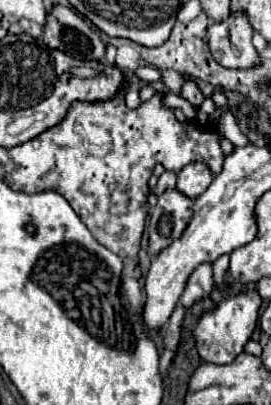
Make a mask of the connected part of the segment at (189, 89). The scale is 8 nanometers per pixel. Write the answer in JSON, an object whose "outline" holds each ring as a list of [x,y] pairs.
{"outline":[[[192,79],[184,81],[184,85],[182,85],[182,97],[188,99],[188,101],[190,101],[192,105],[196,105],[196,107],[204,101],[204,95],[202,95],[200,87],[198,87],[196,81],[192,81]]]}

